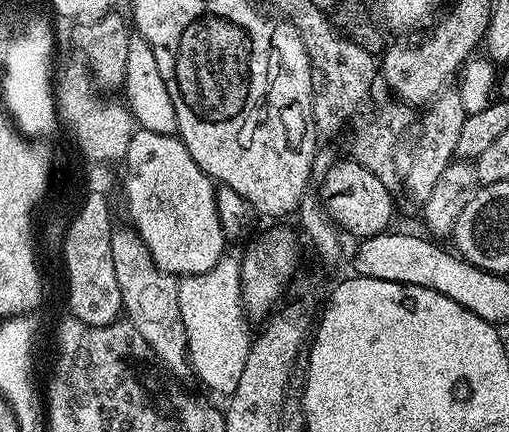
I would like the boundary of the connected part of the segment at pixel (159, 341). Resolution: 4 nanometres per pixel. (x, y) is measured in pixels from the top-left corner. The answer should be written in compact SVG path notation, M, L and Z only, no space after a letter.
M116 226L111 232L111 244L113 245L113 270L117 272L117 286L121 288L121 301L126 322L131 323L133 329L137 329L137 333L141 333L141 337L145 337L145 341L149 341L149 349L153 349L156 359L174 378L180 381L186 380L186 375L189 375L189 360L185 325L181 321L179 279L156 265L149 249L130 226Z

